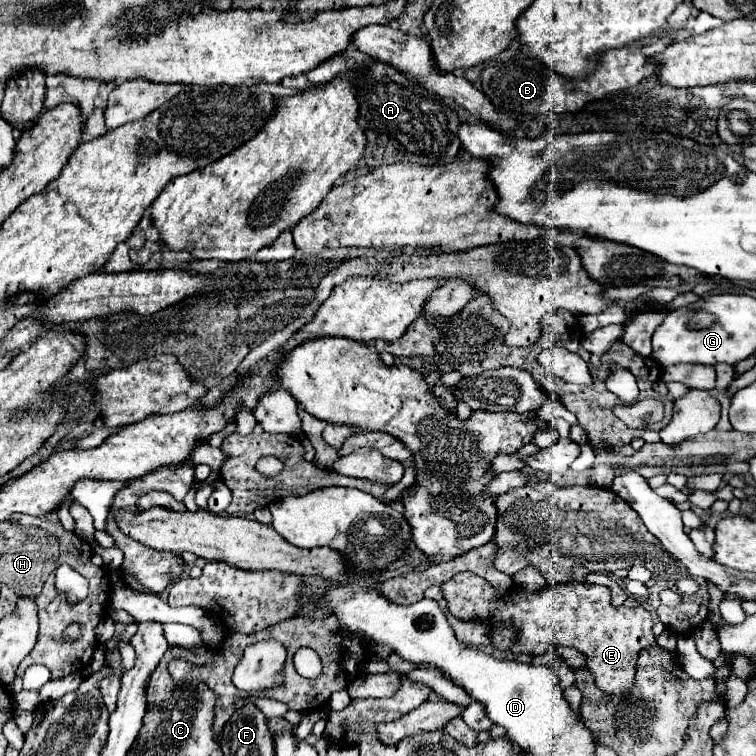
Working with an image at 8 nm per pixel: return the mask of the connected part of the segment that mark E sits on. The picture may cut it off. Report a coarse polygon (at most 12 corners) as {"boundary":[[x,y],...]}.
{"boundary":[[472,571],[442,585],[460,621],[512,625],[512,653],[586,655],[598,687],[630,693],[652,615],[566,583],[496,595]]}

